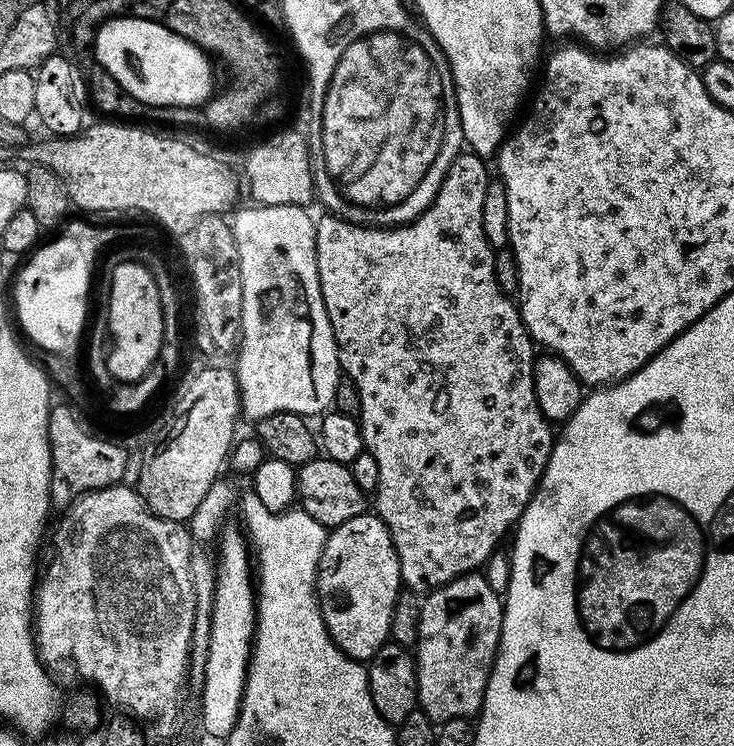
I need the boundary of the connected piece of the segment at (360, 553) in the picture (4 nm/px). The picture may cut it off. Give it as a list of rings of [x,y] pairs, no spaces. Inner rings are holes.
[[[365,510],[358,518],[350,518],[350,522],[342,522],[342,526],[329,531],[328,541],[324,544],[322,558],[316,571],[316,595],[330,638],[350,659],[367,662],[380,647],[389,643],[394,602],[401,591],[398,554],[394,550],[390,530],[381,522],[379,516]]]

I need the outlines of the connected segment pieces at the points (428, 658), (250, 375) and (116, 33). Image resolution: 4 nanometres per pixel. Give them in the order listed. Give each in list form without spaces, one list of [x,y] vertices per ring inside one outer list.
[[[479,571],[433,588],[420,606],[420,637],[414,645],[418,708],[433,722],[472,718],[484,704],[492,663],[500,648],[504,601]]]
[[[279,204],[278,206],[251,206],[244,212],[244,216],[231,217],[230,223],[233,238],[236,239],[238,262],[240,263],[241,286],[242,286],[242,314],[239,347],[234,353],[234,371],[238,390],[240,391],[240,410],[243,419],[255,422],[266,418],[270,414],[280,412],[297,412],[305,418],[319,417],[327,413],[335,405],[338,382],[342,379],[340,359],[336,349],[334,330],[330,326],[330,318],[326,314],[326,306],[322,302],[322,290],[318,282],[318,266],[316,265],[316,225],[313,217],[308,217],[303,207],[299,204]]]
[[[128,15],[107,19],[96,30],[95,50],[95,63],[105,68],[124,94],[132,95],[138,102],[150,104],[154,108],[198,108],[211,100],[214,95],[211,64],[213,61],[210,59],[209,53],[185,36],[179,36],[168,27],[167,23],[161,22],[159,19],[143,20]]]

